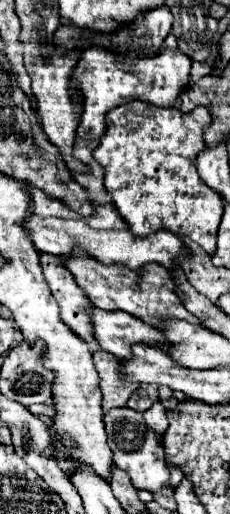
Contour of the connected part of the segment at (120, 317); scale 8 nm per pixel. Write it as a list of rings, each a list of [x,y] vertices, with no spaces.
[[[96,308],[92,322],[94,322],[94,330],[100,346],[122,360],[132,358],[132,348],[136,344],[142,344],[142,346],[164,344],[164,342],[156,342],[156,334],[160,334],[158,328],[126,312],[106,312]]]

